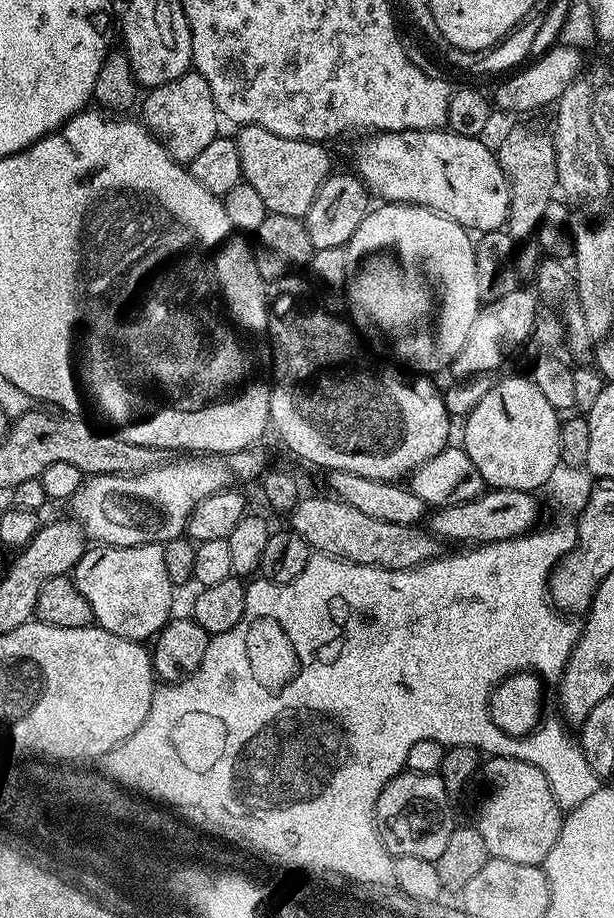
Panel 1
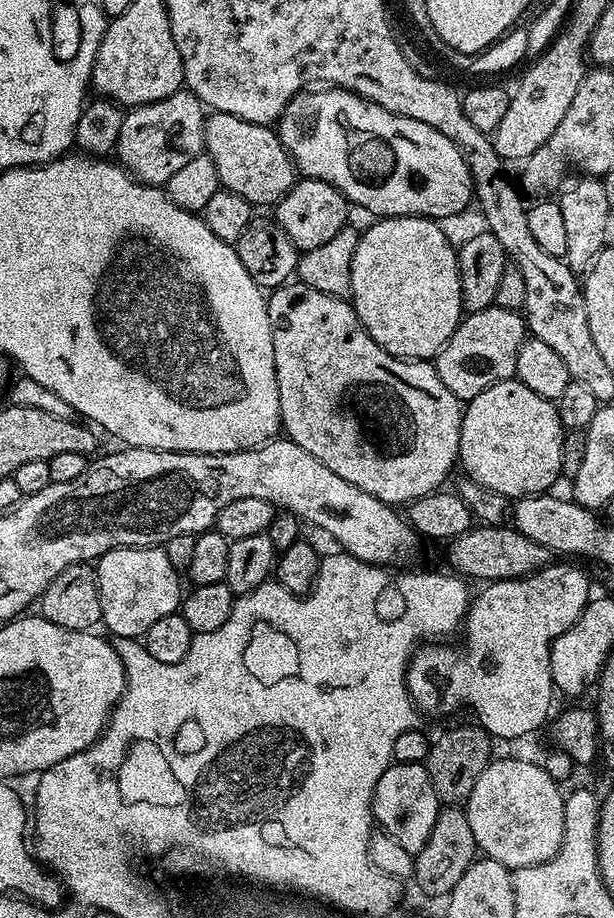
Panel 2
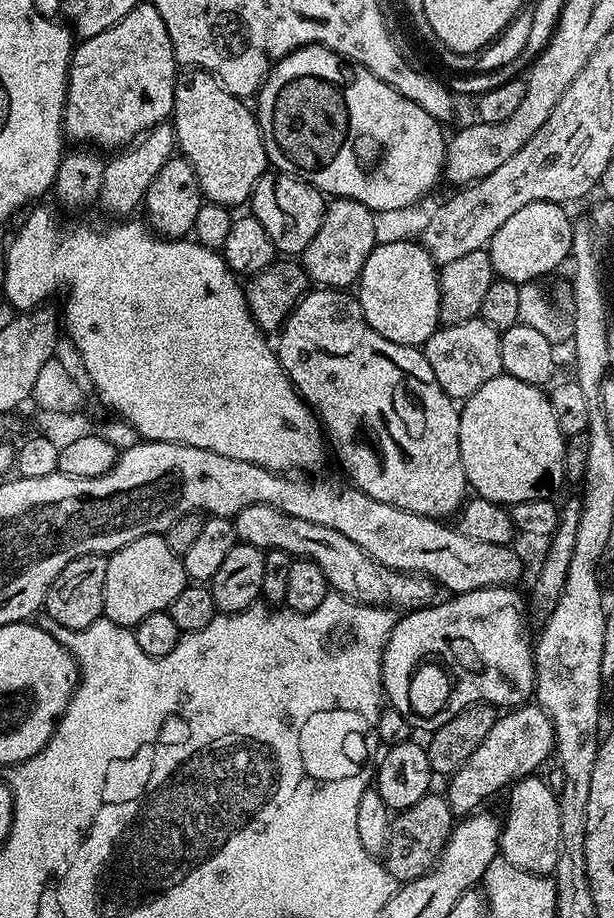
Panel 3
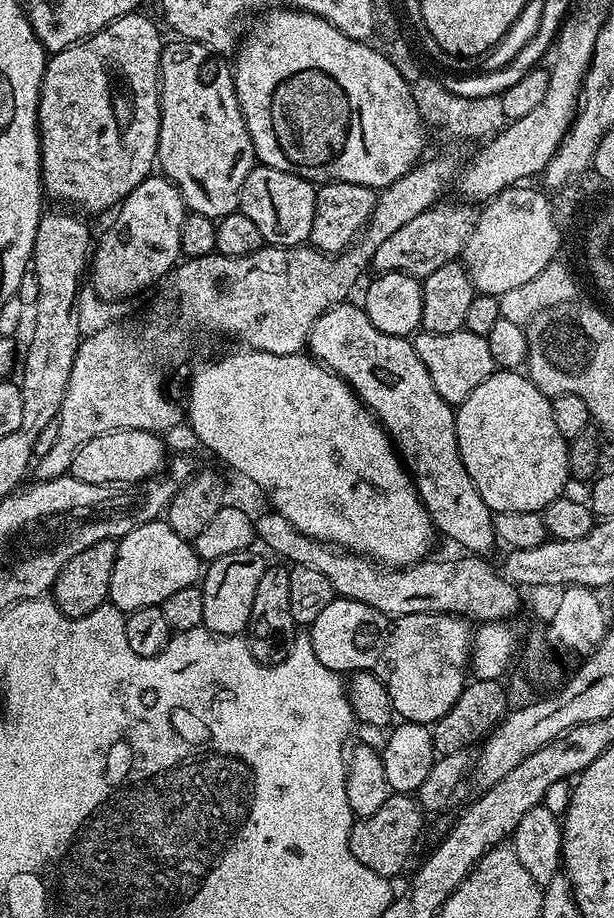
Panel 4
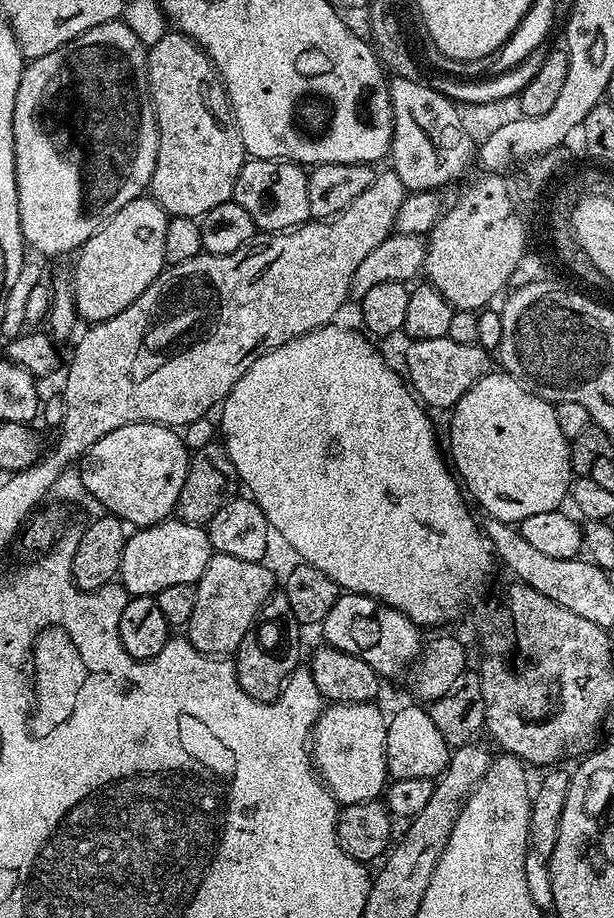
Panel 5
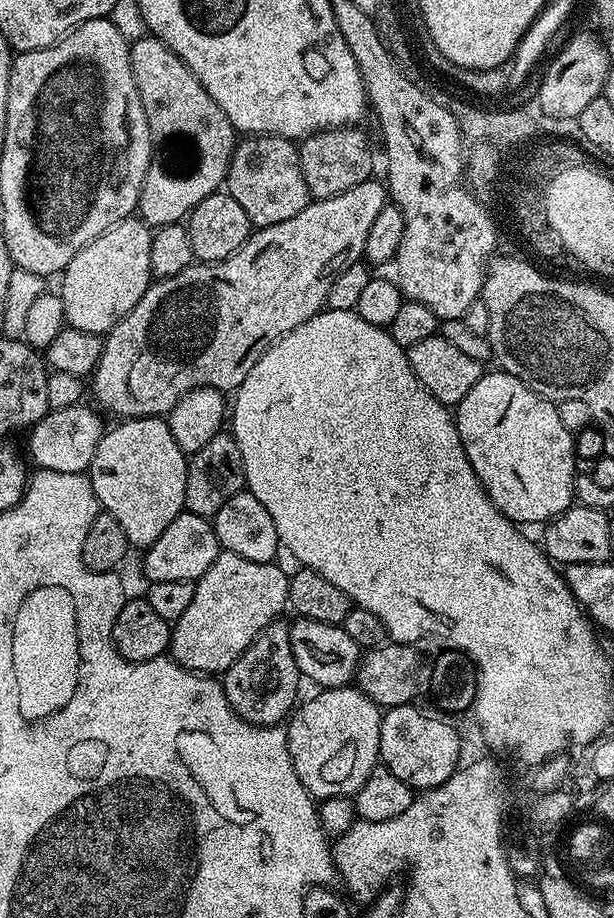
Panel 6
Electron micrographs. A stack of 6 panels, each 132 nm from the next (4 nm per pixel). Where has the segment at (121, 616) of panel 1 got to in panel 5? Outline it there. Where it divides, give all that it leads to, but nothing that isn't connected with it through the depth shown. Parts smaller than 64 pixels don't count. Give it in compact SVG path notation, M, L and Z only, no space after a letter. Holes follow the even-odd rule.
M169 518L149 528L135 529L125 539L118 580L124 585L129 597L156 597L159 592L166 590L166 586L195 584L202 578L213 555L207 527Z

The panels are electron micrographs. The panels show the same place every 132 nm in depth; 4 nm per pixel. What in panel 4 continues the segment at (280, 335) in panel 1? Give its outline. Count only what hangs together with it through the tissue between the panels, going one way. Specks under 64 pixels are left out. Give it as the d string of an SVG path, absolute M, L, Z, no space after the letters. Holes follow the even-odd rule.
M345 302L343 304L335 304L330 310L326 310L326 314L322 314L314 322L314 326L308 335L306 345L307 351L311 353L320 363L325 364L332 372L345 380L351 388L356 391L361 402L374 413L377 420L384 426L384 431L392 437L393 445L401 457L406 461L406 467L416 485L416 493L420 495L420 501L426 506L426 510L432 519L432 527L437 533L440 532L444 536L449 536L456 544L461 544L464 547L463 551L468 554L488 554L492 547L497 547L496 531L494 530L493 511L486 506L486 502L482 502L482 494L478 494L478 486L474 486L474 482L470 478L470 474L466 474L466 466L460 457L458 450L458 438L456 437L456 414L453 405L448 404L442 398L442 394L438 394L438 390L434 390L434 382L430 382L430 374L426 374L426 366L422 366L422 358L418 358L418 354L414 350L411 339L403 336L391 336L382 330L378 330L378 326L374 326L374 322L370 322L368 315L364 313L363 307L359 303Z

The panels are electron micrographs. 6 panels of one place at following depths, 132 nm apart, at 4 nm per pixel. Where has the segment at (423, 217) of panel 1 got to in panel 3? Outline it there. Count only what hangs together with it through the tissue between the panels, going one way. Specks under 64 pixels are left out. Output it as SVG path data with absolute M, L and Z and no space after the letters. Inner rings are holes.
M388 240L377 243L373 248L370 258L360 271L358 281L358 299L360 309L364 315L364 321L382 338L390 338L390 342L399 344L410 344L413 346L423 346L434 334L437 328L441 327L440 322L440 278L438 275L438 265L432 256L424 249L423 243L412 240Z

